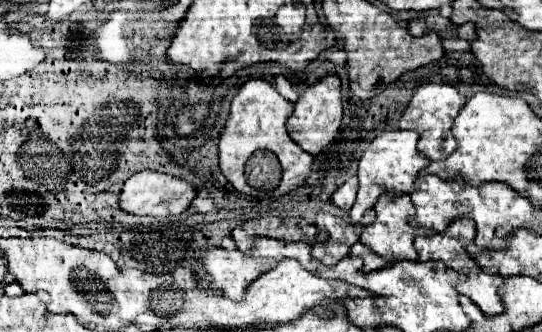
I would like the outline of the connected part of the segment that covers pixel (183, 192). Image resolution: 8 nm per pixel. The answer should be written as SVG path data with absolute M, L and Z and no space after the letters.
M140 171L132 175L120 193L120 209L134 215L152 215L152 217L168 217L168 215L180 215L188 209L190 201L194 199L194 187L182 179L176 179L166 173L158 171Z

